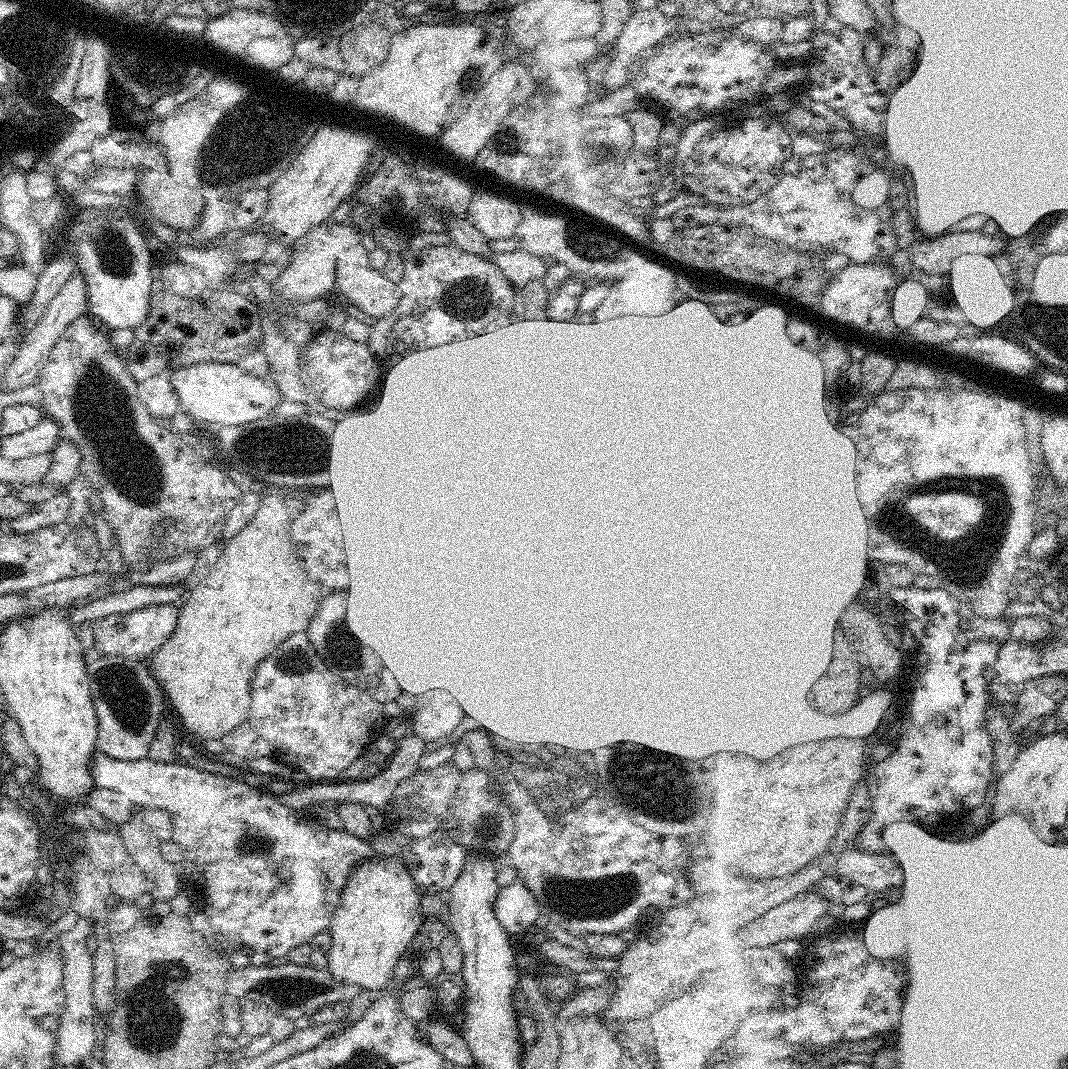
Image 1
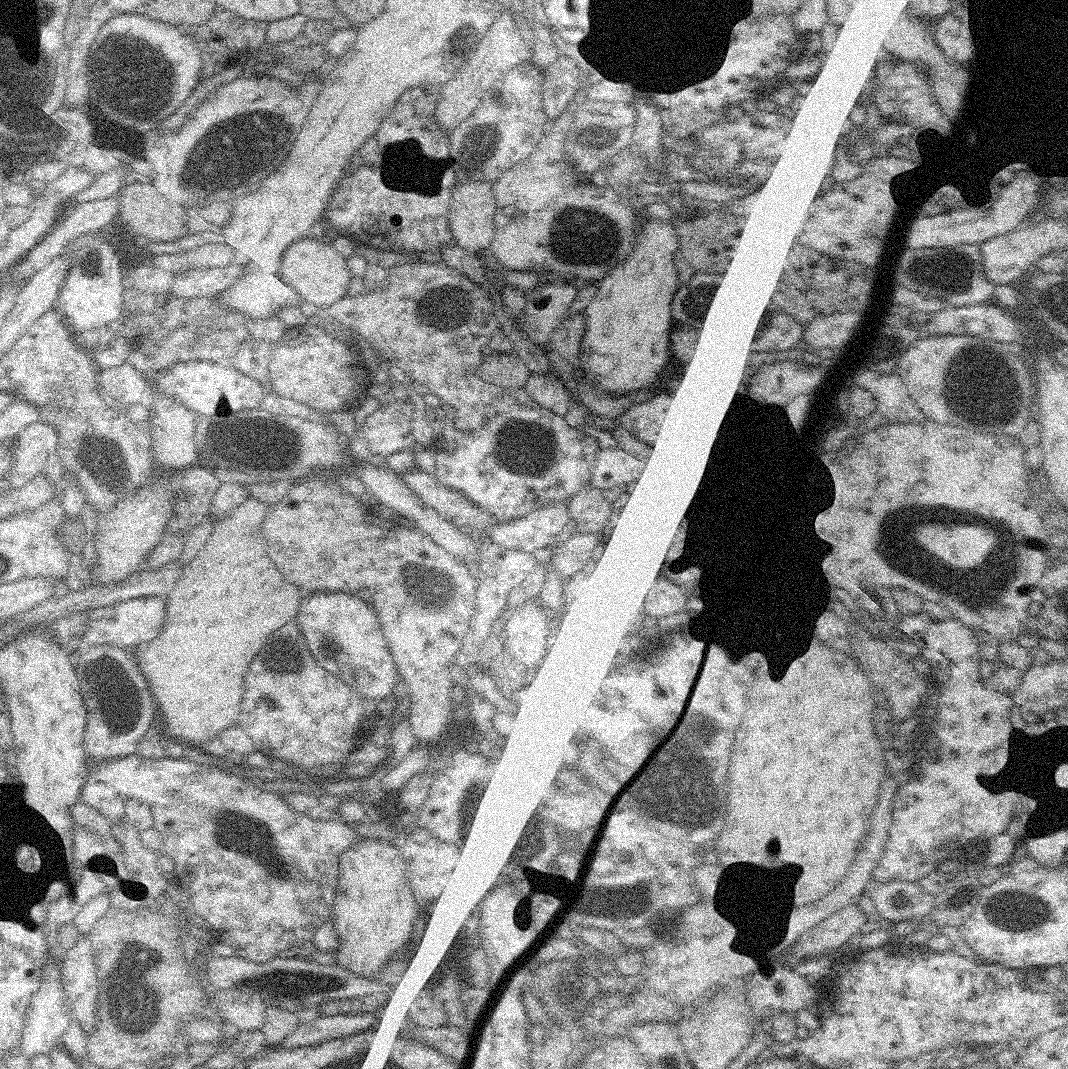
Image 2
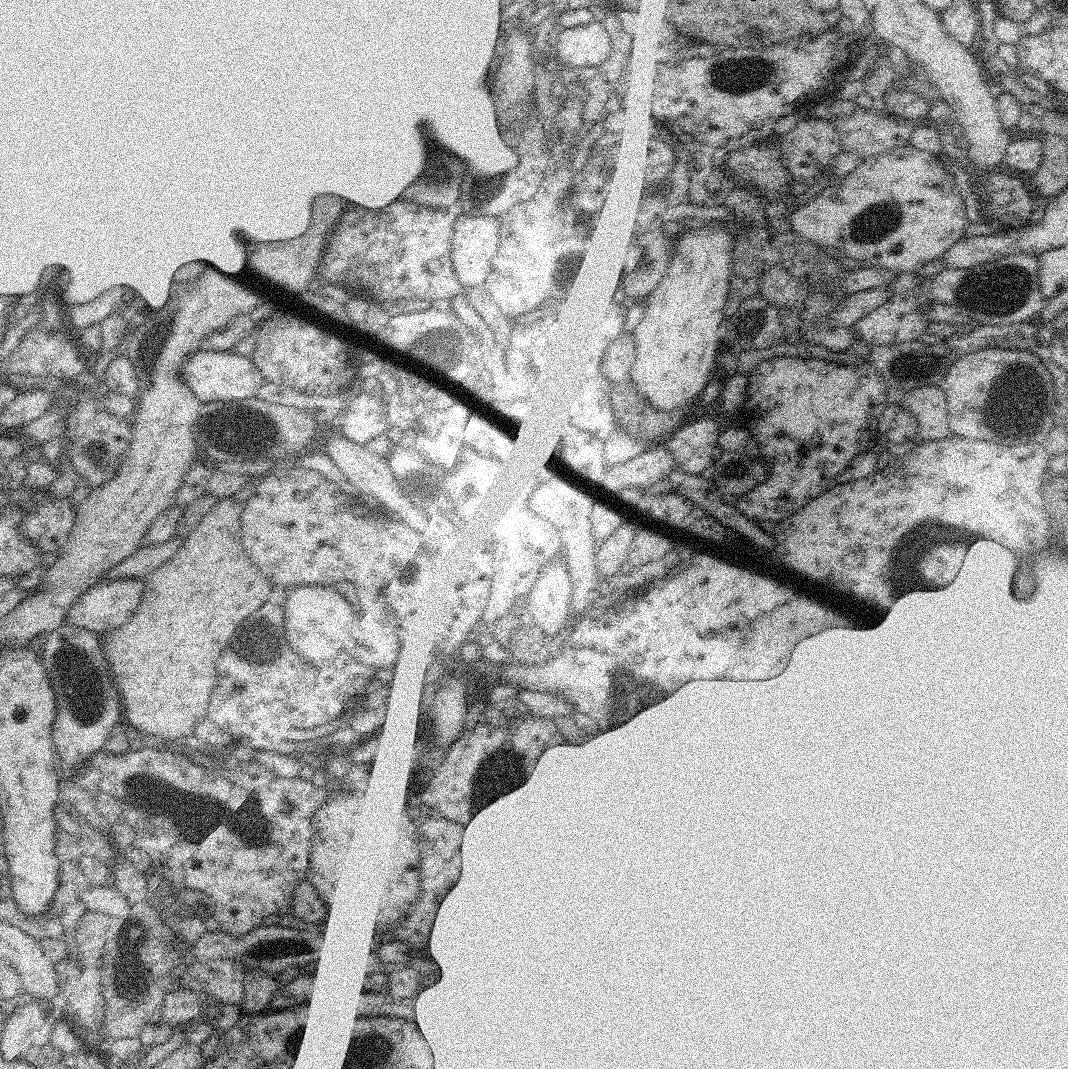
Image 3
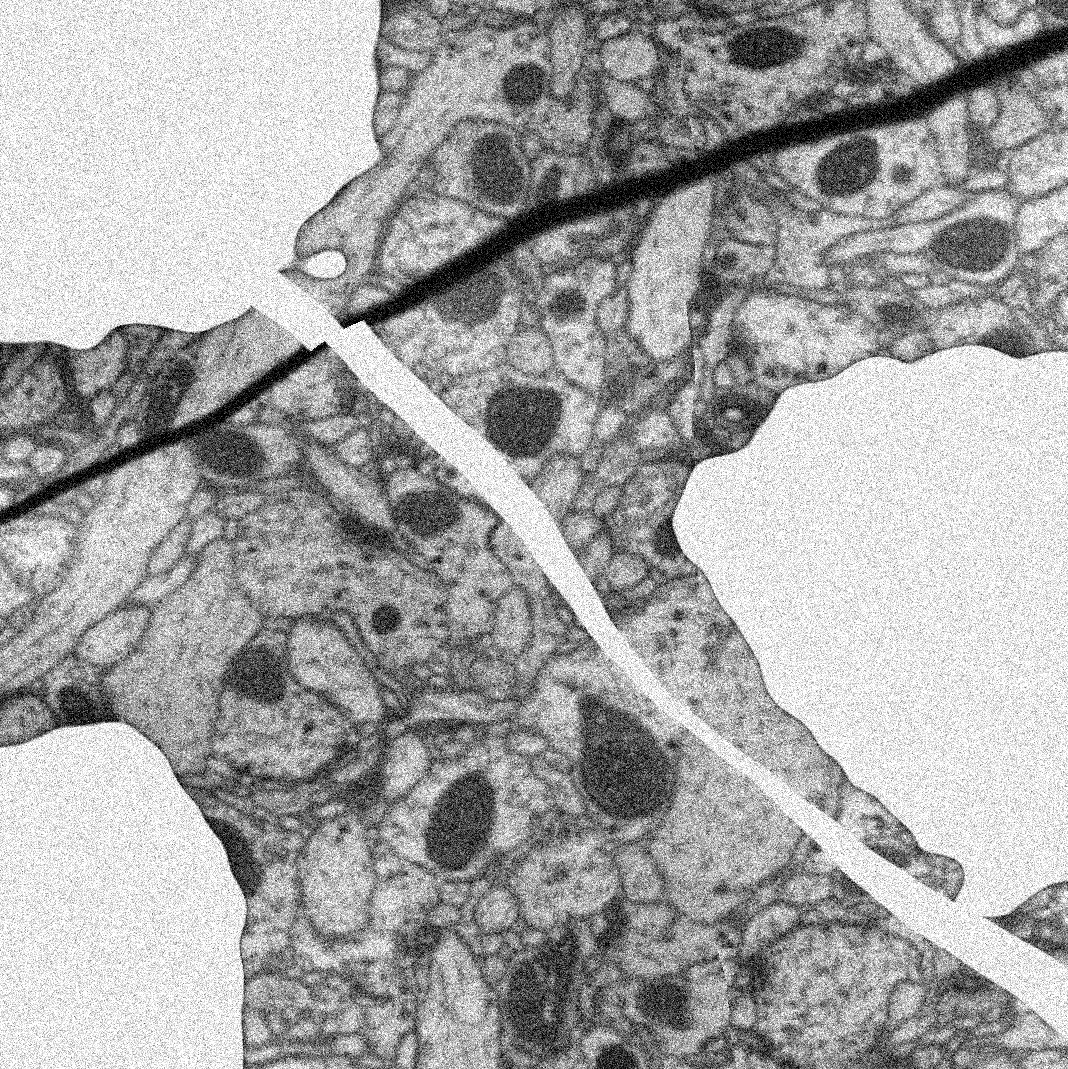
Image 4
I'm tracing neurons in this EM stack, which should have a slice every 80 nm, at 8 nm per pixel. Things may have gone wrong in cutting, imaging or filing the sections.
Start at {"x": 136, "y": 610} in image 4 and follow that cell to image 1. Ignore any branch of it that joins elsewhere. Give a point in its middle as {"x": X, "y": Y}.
{"x": 138, "y": 636}

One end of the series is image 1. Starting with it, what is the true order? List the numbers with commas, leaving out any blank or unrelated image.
1, 2, 3, 4

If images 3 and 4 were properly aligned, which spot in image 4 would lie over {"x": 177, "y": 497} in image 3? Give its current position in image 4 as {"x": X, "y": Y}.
{"x": 173, "y": 526}

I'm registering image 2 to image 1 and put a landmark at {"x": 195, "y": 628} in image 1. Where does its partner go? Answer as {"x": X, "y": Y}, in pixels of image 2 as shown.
{"x": 179, "y": 622}

